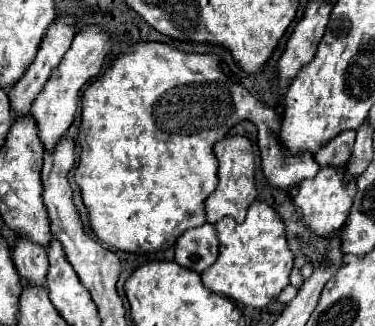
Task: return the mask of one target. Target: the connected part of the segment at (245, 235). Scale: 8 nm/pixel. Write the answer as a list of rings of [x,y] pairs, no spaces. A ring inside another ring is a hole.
[[[252,202],[248,216],[242,224],[230,218],[222,218],[214,224],[220,240],[220,254],[216,262],[202,272],[202,282],[208,290],[222,294],[242,306],[266,308],[278,294],[290,284],[288,276],[292,270],[292,252],[286,242],[284,224],[280,216],[264,202]]]

